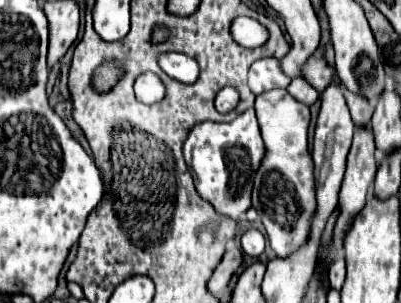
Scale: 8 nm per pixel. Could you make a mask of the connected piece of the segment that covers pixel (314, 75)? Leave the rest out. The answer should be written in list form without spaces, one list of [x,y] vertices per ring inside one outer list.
[[[310,57],[307,63],[303,66],[303,77],[308,82],[308,71],[309,81],[317,87],[319,93],[323,93],[323,89],[331,83],[333,79],[333,67],[329,67],[323,57]]]

